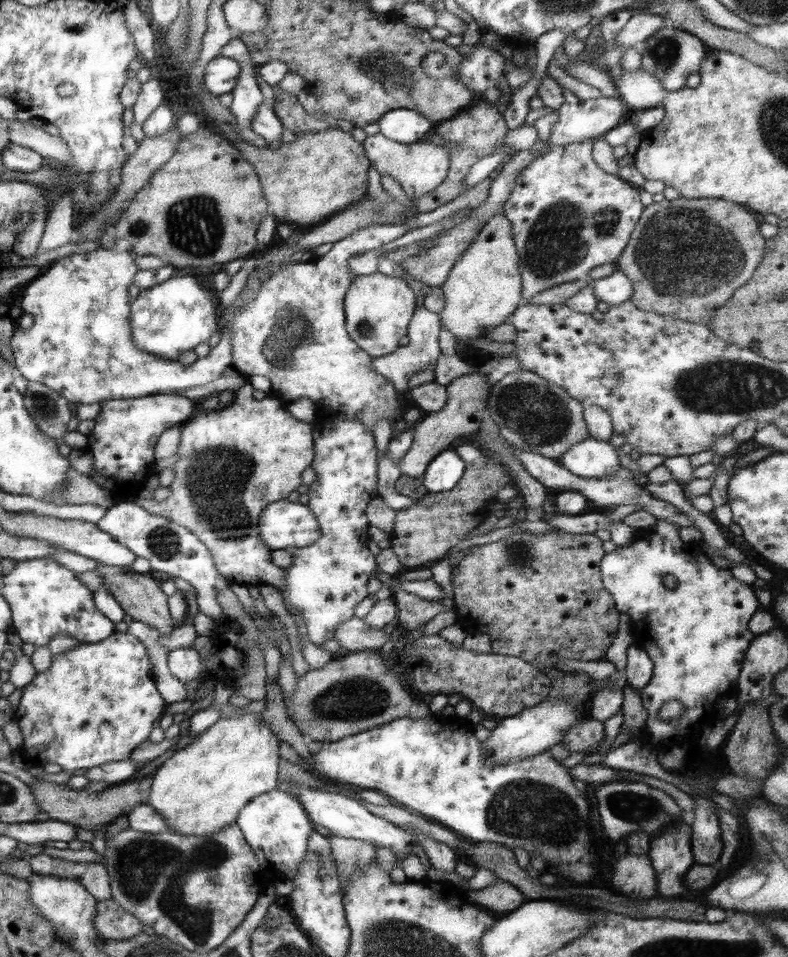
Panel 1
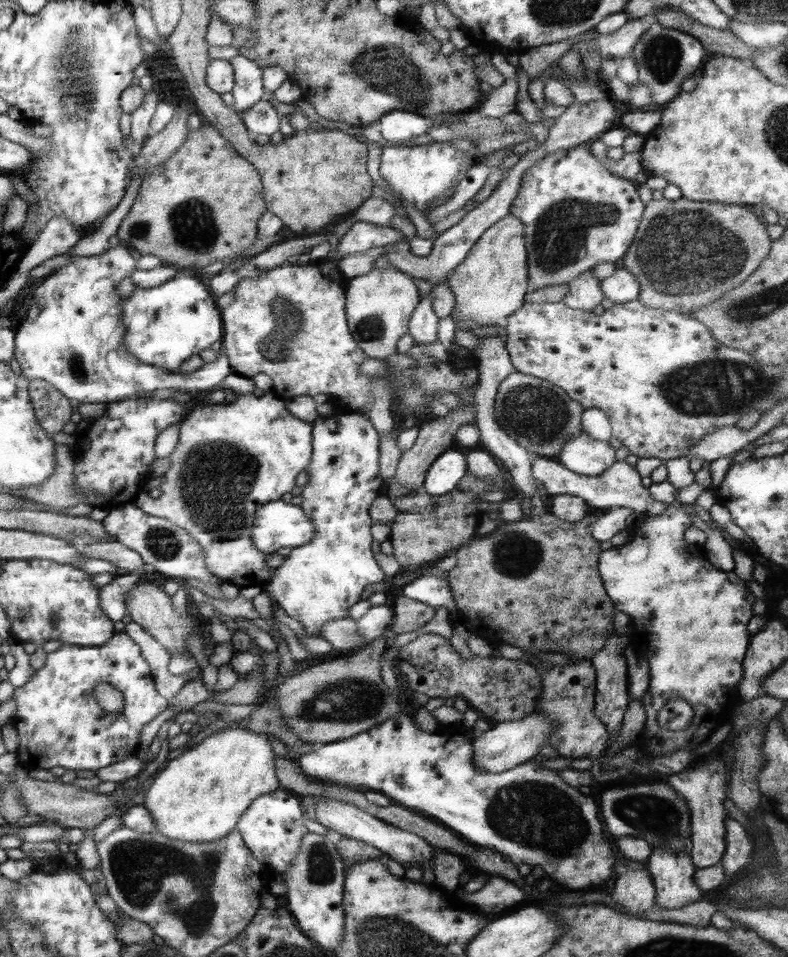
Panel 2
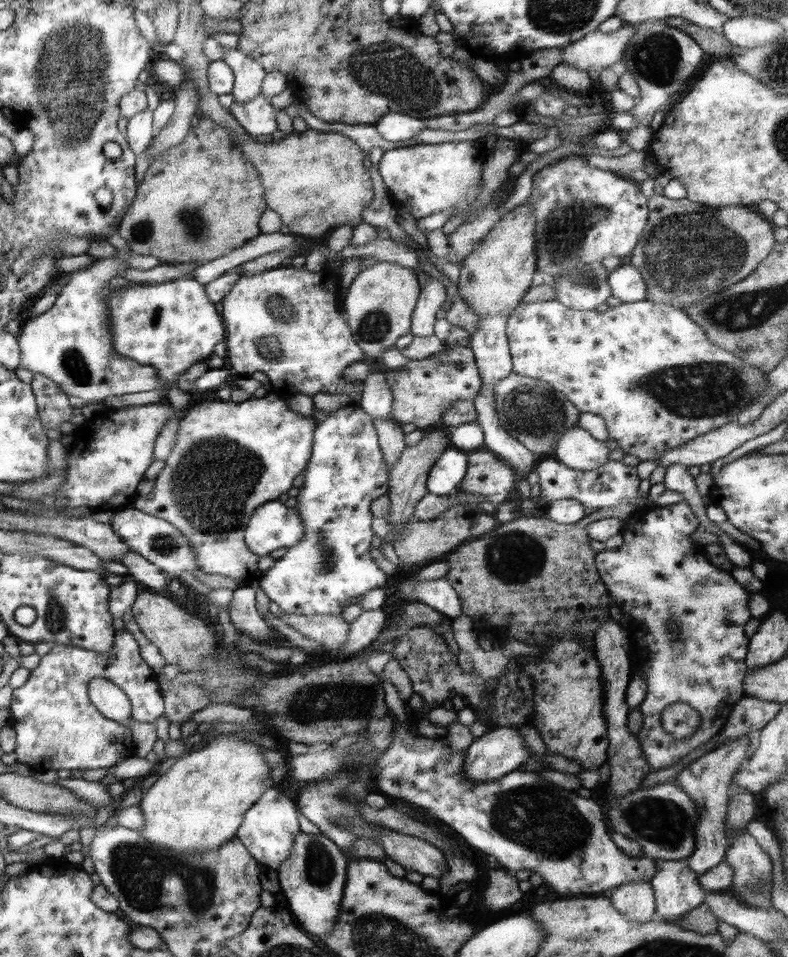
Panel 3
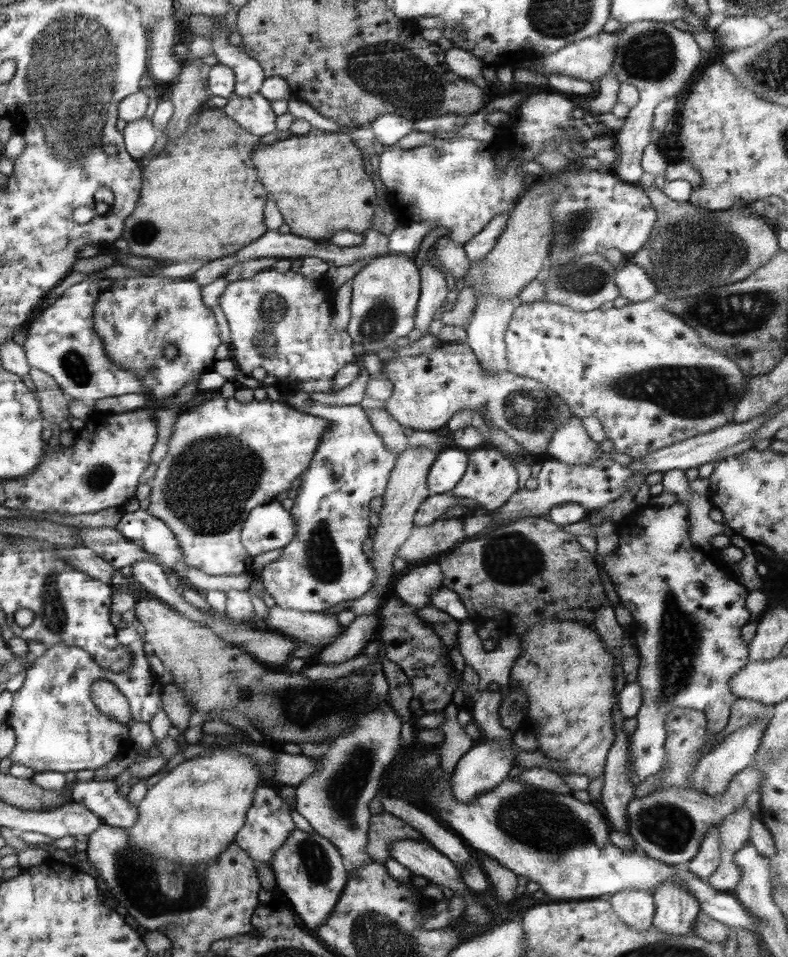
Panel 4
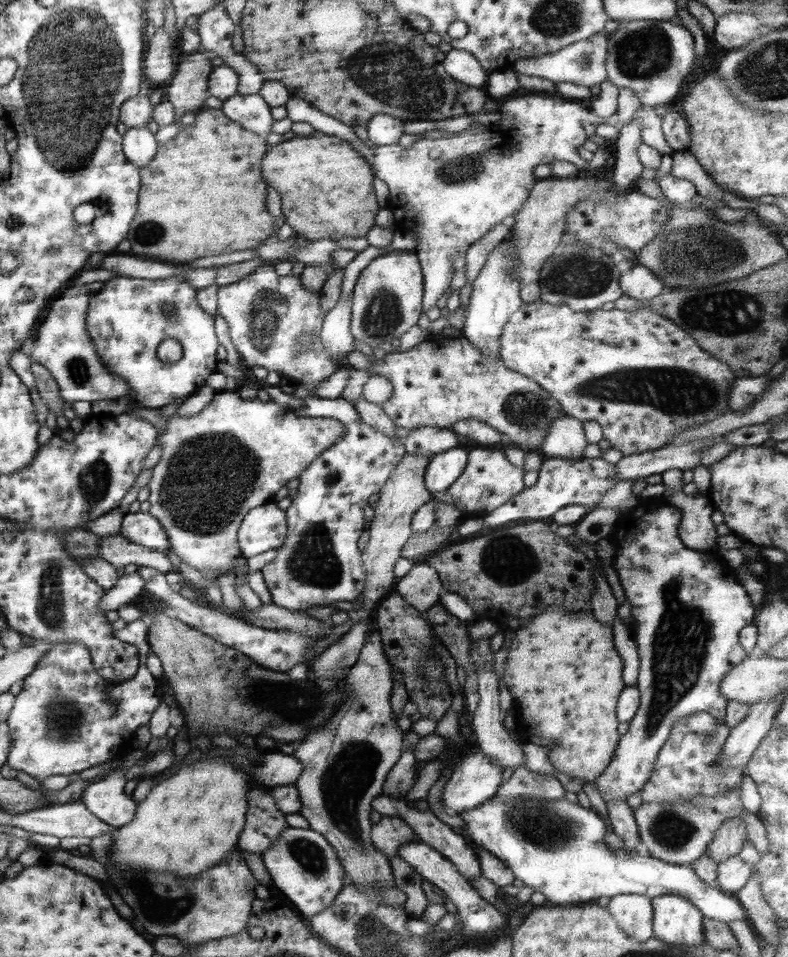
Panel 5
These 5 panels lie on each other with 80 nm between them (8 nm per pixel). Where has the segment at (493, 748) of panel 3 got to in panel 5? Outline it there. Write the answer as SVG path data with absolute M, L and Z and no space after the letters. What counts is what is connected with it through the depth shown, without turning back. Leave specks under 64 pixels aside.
M482 751L464 758L444 784L440 797L444 811L448 815L464 814L492 800L503 784L504 770L484 758Z

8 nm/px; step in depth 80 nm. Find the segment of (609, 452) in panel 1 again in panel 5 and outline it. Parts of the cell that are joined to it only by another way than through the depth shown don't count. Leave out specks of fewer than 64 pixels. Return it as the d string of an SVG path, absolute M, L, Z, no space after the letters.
M563 413L550 425L540 449L549 458L582 459L589 445L583 420Z

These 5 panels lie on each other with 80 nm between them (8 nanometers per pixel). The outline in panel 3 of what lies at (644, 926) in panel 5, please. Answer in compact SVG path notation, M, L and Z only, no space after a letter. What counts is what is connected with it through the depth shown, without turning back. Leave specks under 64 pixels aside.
M628 882L614 889L610 902L628 920L645 923L651 921L655 912L655 894L646 882Z

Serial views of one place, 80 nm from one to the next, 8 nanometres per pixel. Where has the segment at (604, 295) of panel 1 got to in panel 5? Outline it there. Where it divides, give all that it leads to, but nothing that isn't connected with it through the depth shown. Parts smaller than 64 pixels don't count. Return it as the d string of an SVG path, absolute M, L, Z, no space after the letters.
M641 265L634 266L632 269L628 267L623 269L620 276L620 289L625 296L642 302L656 299L667 291L664 283Z

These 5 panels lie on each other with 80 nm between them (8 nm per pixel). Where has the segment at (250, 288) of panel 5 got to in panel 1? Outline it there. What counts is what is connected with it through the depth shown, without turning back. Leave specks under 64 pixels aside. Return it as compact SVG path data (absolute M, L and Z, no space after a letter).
M373 224L335 242L325 256L304 264L298 261L294 266L286 263L268 270L254 301L240 307L228 323L232 334L232 366L248 378L256 374L266 376L272 382L271 393L286 402L302 398L312 400L319 409L313 424L330 424L337 420L346 423L353 418L373 433L379 420L395 422L395 418L403 414L396 388L390 380L374 370L374 357L348 336L343 303L346 292L356 279L356 274L348 268L348 261L369 252L373 245L392 242L408 231L401 224Z

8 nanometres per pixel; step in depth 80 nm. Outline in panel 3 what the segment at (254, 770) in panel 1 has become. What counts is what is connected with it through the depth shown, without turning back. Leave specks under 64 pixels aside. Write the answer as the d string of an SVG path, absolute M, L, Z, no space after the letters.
M220 736L212 740L206 748L186 753L164 776L158 776L150 791L142 797L139 808L144 814L145 825L138 831L155 845L162 844L164 848L174 848L184 853L209 851L227 843L235 837L246 812L262 794L276 786L270 778L270 768L260 748L262 746L250 740L242 740L238 736Z

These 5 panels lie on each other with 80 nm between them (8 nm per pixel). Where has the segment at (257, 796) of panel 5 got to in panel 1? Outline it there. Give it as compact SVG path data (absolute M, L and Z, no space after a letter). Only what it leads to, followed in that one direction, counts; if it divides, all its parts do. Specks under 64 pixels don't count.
M277 789L260 794L242 808L235 823L253 848L260 866L284 873L288 880L296 877L298 865L302 865L308 852L309 836L315 831L313 822L296 798Z

